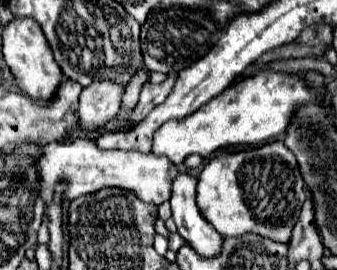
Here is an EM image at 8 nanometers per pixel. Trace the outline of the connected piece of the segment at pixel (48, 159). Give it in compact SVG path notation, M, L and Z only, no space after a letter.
M76 139L72 143L48 143L44 145L42 161L38 163L42 171L42 199L50 203L50 191L58 179L66 179L70 187L66 189L66 201L72 201L82 195L96 193L104 187L118 187L132 191L144 203L162 205L172 195L172 181L178 175L178 167L162 155L138 153L138 151L102 151L94 147L90 139Z

